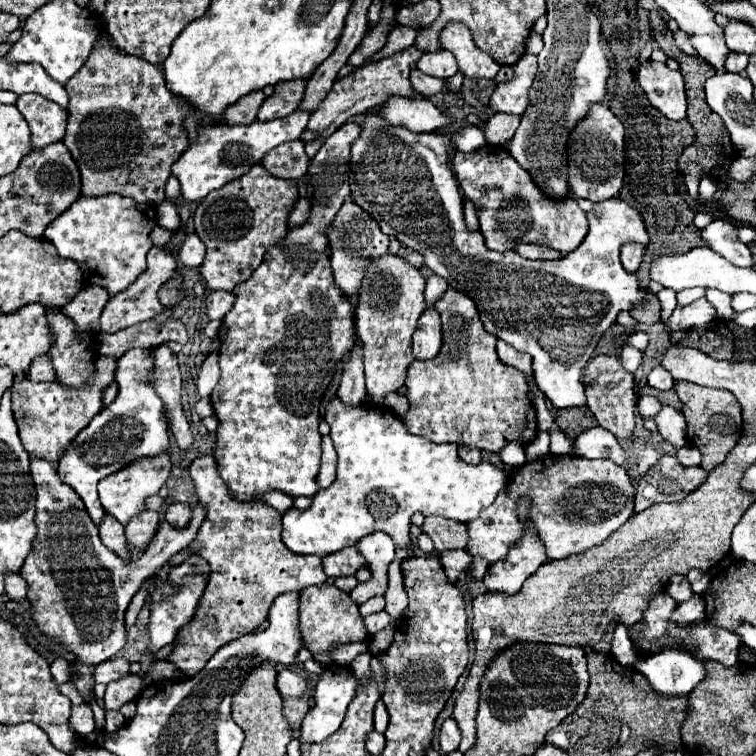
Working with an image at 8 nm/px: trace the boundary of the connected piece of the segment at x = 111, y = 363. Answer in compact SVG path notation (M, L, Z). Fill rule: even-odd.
M99 357L97 359L99 379L93 377L83 387L67 387L61 383L35 383L29 379L15 381L11 387L13 393L13 413L19 425L19 437L25 451L35 459L45 459L49 463L59 463L61 455L67 451L71 441L81 433L91 419L103 409L103 393L115 381L117 359Z

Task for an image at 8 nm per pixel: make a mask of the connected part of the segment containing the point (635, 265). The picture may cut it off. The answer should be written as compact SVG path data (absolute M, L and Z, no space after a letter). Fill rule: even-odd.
M627 243L623 249L621 249L621 263L623 267L629 271L629 273L635 273L643 261L643 255L645 255L645 245L639 245L639 243Z

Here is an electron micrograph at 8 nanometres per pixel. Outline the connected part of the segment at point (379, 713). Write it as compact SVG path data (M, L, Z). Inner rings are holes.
M381 699L375 703L375 709L373 709L373 721L375 721L375 731L385 733L387 725L389 725L389 713L387 713L387 707L385 707L385 703L383 703Z

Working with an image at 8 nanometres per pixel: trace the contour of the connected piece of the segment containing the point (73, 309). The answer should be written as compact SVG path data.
M87 285L69 301L69 305L59 307L59 311L77 325L77 337L83 339L85 333L99 331L99 317L107 301L109 295L105 293L105 289Z

